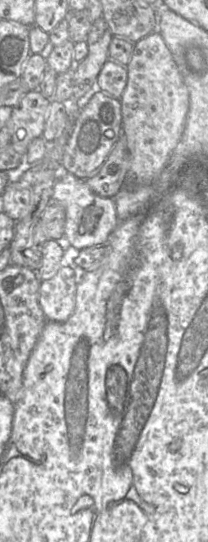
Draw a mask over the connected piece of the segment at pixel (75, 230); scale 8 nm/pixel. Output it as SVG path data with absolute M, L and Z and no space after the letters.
M70 173L61 175L55 181L52 200L65 209L64 236L71 246L78 250L107 244L119 223L114 199L97 195L88 187L85 180Z

